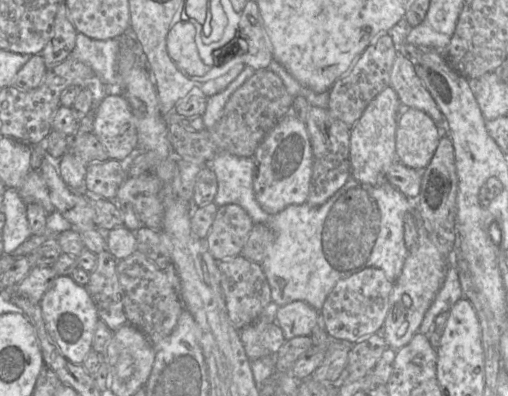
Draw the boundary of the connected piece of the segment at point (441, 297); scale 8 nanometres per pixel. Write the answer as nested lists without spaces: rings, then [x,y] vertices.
[[[451,265],[447,270],[443,284],[423,317],[418,332],[427,336],[436,316],[441,312],[449,311],[461,298],[463,298],[463,293],[458,273],[456,268]]]

